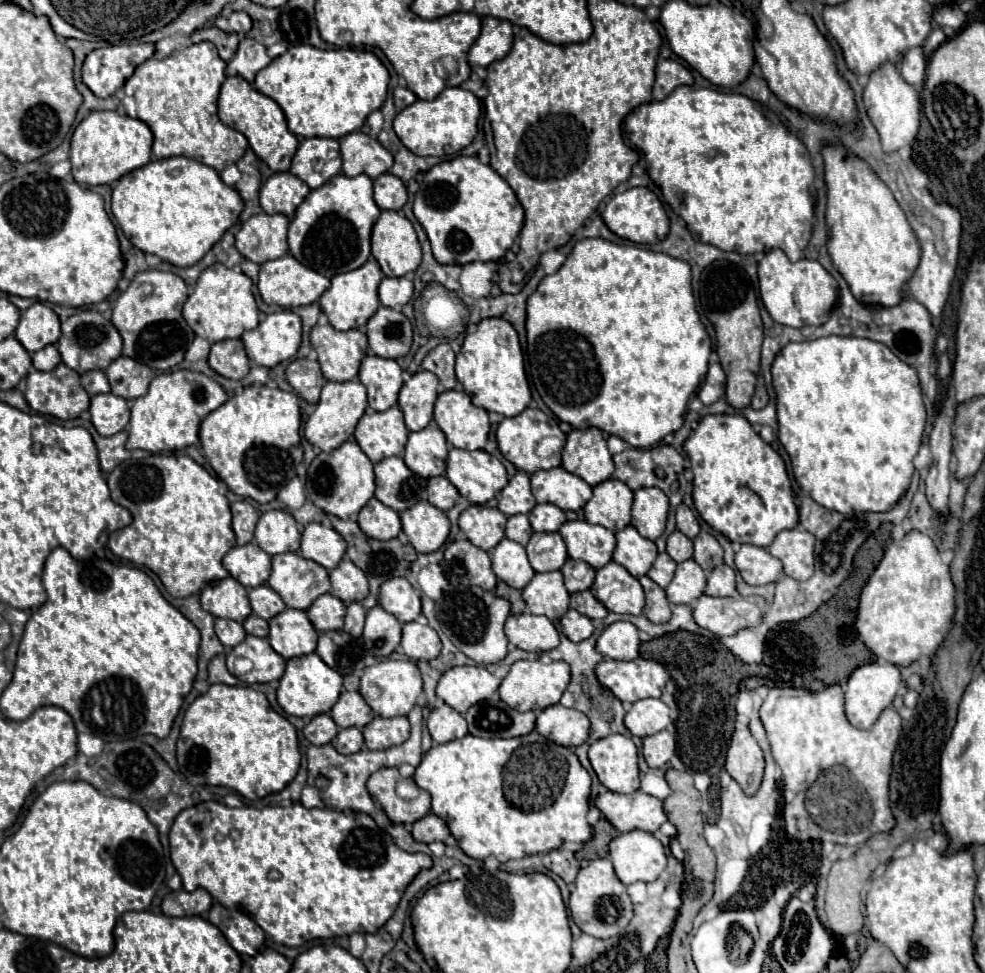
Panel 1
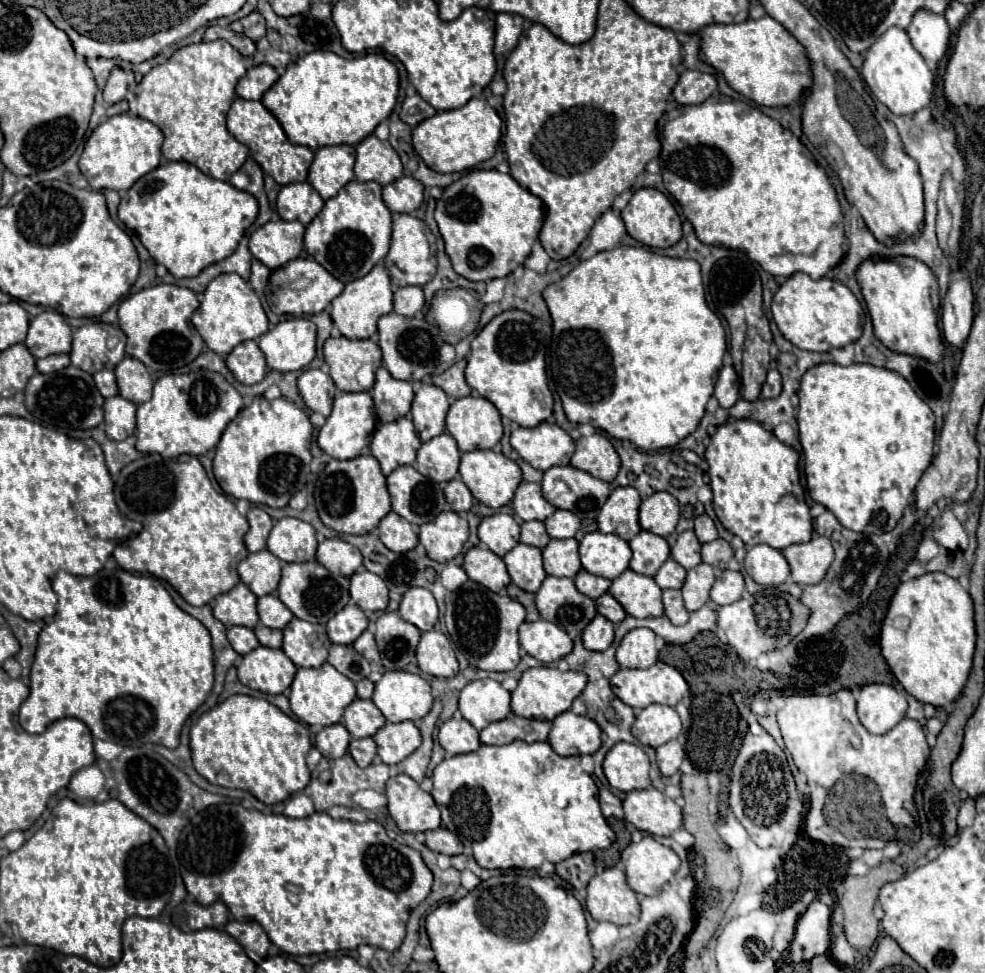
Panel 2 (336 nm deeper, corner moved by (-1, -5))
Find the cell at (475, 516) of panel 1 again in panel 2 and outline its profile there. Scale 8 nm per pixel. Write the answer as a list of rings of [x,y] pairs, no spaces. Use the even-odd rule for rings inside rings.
[[[497,512],[479,524],[479,540],[489,546],[497,556],[505,556],[519,544],[519,522],[511,514]]]

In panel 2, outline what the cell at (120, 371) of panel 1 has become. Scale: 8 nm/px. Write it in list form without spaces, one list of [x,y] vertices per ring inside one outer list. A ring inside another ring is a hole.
[[[125,356],[117,368],[115,368],[117,384],[119,384],[119,394],[135,404],[143,404],[151,398],[153,392],[153,380],[145,368],[143,362]]]

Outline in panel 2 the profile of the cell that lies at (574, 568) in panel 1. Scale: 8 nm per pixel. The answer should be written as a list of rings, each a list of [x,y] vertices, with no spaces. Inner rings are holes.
[[[581,570],[581,572],[575,576],[575,586],[577,586],[577,590],[579,590],[581,594],[589,596],[591,600],[597,600],[599,596],[603,596],[603,594],[609,590],[611,580],[601,578],[601,576],[595,576],[595,574],[587,572],[587,570]]]

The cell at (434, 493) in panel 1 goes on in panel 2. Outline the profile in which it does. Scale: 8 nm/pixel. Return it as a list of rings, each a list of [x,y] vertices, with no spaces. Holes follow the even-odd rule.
[[[457,476],[457,478],[453,478],[451,482],[447,482],[447,486],[445,486],[445,498],[447,498],[447,502],[451,504],[451,508],[455,510],[455,512],[469,512],[471,510],[471,506],[473,506],[473,494],[471,494],[471,490],[463,484],[463,480],[461,480],[461,476]]]

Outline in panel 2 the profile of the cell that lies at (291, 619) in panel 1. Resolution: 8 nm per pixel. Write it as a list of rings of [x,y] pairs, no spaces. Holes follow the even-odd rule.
[[[293,618],[283,630],[283,652],[295,666],[319,668],[329,656],[331,640],[321,624]]]

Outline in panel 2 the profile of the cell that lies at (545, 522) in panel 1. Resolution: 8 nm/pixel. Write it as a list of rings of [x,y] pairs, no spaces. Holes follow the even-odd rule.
[[[555,510],[555,514],[551,514],[545,520],[547,526],[547,534],[551,538],[573,538],[577,534],[577,530],[581,528],[581,520],[569,512],[569,510]]]

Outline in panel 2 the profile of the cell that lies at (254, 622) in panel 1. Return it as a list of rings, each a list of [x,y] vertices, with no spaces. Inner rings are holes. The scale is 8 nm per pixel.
[[[257,626],[257,628],[255,628],[255,634],[257,634],[257,640],[259,640],[263,646],[281,648],[281,644],[283,644],[283,632],[281,632],[281,630]]]

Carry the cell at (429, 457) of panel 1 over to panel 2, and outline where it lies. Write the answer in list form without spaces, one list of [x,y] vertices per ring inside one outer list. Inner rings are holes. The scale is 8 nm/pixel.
[[[439,434],[417,452],[417,470],[425,476],[435,472],[435,482],[449,482],[459,472],[459,448],[451,434]]]

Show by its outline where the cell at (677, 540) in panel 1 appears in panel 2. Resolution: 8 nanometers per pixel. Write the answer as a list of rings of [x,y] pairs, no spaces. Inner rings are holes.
[[[693,530],[679,534],[675,546],[671,548],[671,558],[679,562],[685,570],[691,570],[701,564],[701,542],[697,540]]]

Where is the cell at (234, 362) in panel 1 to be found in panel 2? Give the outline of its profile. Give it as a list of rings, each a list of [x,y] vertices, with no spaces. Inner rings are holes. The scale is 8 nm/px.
[[[245,340],[227,356],[227,366],[241,384],[257,384],[265,378],[265,356],[255,340]]]

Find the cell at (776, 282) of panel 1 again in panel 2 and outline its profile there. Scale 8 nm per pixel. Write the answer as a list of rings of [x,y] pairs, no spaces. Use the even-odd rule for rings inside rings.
[[[801,272],[789,276],[779,286],[771,312],[781,334],[801,350],[829,352],[833,348],[845,348],[863,334],[863,308],[859,300],[847,286],[829,278],[811,280]]]

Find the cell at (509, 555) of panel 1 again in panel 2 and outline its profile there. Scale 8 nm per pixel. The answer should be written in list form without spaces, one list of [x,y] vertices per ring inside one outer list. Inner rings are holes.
[[[517,544],[505,558],[511,580],[527,592],[537,592],[545,580],[541,550],[529,544]]]

